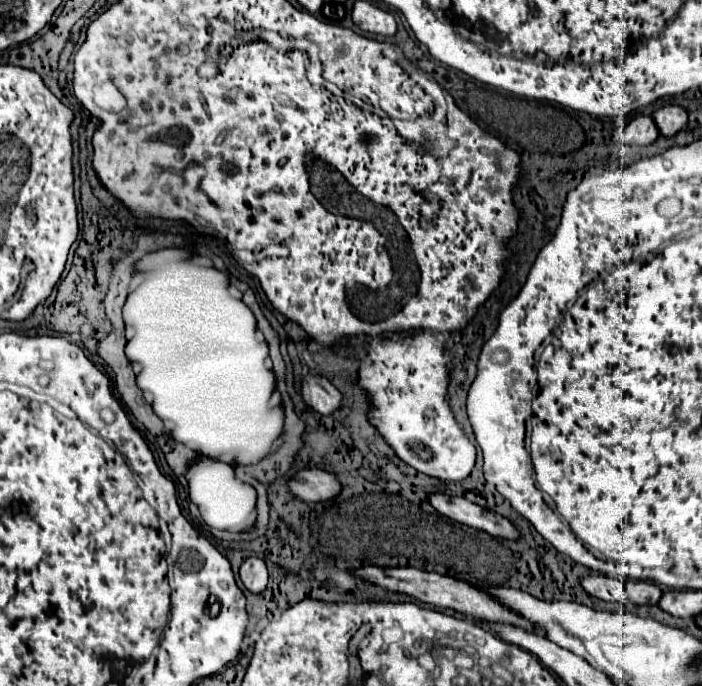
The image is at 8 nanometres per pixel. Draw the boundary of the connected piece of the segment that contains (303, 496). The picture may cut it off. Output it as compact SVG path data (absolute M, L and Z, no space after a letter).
M310 468L310 470L300 470L292 480L288 480L288 490L296 498L310 504L310 502L330 500L340 492L340 484L334 474Z

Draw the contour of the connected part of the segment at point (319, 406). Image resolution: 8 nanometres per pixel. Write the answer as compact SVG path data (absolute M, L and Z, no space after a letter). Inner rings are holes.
M304 376L302 400L318 414L332 414L340 406L342 394L324 376Z

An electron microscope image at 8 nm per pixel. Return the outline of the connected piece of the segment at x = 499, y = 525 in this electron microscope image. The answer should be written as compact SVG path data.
M428 494L426 500L444 516L460 522L460 524L466 524L466 526L472 526L472 528L478 528L478 530L484 530L492 536L500 536L500 538L518 538L518 530L514 528L512 522L508 522L506 518L502 518L500 514L494 514L492 510L486 510L466 498L458 498L458 496L446 496L446 494Z

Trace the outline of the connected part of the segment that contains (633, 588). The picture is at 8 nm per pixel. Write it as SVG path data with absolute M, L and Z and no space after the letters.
M626 580L624 582L624 592L628 596L630 602L646 606L646 604L656 604L662 590L652 584L652 582L644 582L644 580Z

